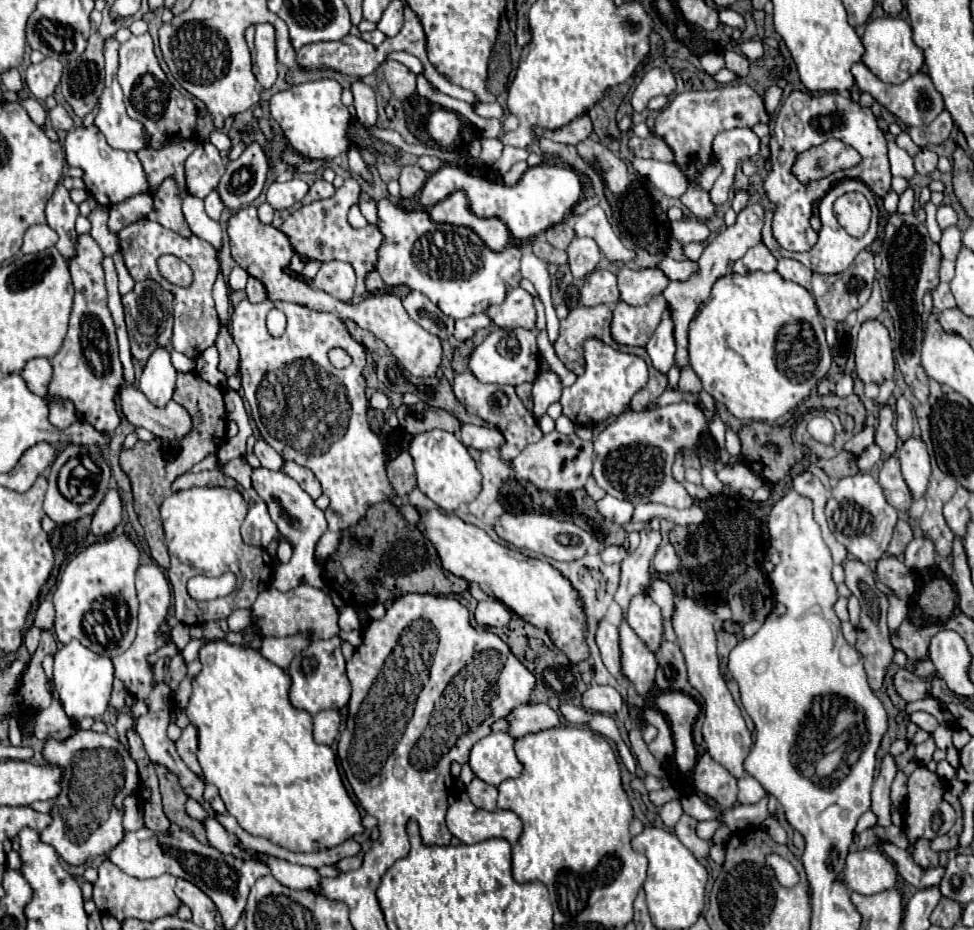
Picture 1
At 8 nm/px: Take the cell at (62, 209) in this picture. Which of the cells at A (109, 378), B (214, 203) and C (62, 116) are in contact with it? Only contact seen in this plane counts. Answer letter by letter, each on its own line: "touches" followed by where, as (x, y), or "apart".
A: touches (75, 249)
B: apart
C: apart

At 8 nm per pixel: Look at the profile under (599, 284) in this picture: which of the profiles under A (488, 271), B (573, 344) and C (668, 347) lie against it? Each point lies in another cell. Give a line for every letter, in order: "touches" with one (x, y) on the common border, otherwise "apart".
A: apart
B: touches (595, 304)
C: apart

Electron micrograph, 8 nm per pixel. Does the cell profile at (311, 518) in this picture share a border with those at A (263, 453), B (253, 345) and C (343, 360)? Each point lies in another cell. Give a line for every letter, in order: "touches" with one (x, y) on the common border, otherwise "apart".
A: touches (269, 469)
B: touches (322, 536)
C: apart

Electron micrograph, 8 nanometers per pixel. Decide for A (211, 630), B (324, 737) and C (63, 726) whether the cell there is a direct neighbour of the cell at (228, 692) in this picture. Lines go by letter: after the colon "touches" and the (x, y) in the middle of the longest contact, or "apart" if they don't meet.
A: touches (214, 639)
B: touches (313, 737)
C: apart

